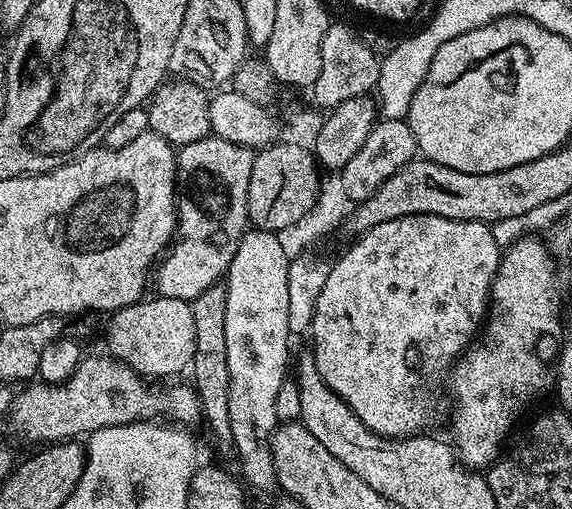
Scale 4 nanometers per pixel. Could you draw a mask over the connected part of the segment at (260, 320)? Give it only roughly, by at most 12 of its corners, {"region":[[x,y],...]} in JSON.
{"region":[[249,229],[226,275],[230,432],[243,481],[277,485],[290,254]]}

